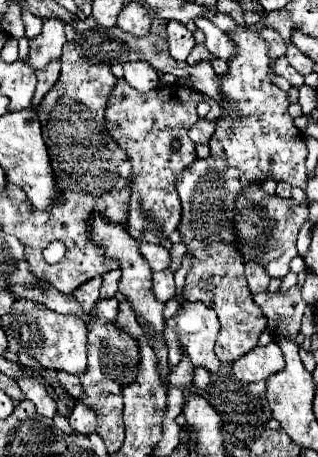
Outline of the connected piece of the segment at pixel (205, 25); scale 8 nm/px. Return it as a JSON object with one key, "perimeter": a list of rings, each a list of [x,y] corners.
{"perimeter":[[[196,18],[194,24],[204,32],[204,36],[206,36],[204,46],[210,54],[214,54],[216,58],[220,58],[224,62],[234,60],[238,46],[226,32],[222,32],[218,26],[214,26],[210,20],[204,20],[204,18]]]}

